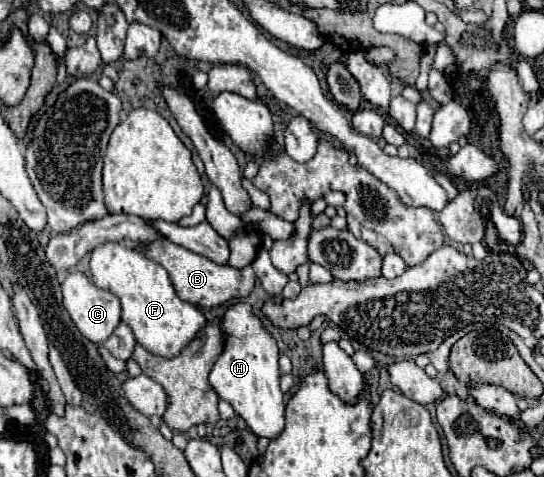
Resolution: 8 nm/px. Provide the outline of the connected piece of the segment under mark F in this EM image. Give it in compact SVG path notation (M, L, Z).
M120 242L100 244L90 252L90 274L98 288L110 290L120 298L122 322L132 328L138 344L156 356L172 358L180 354L182 348L206 324L204 314L196 306L176 296L170 276L160 264Z

